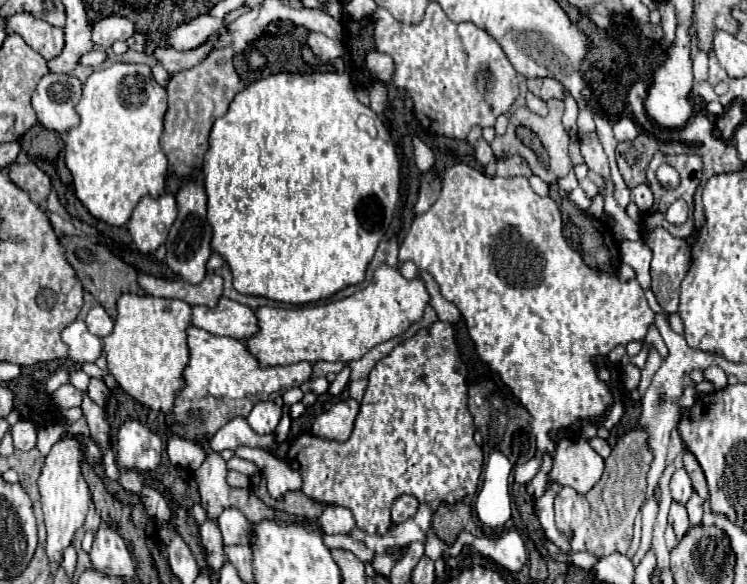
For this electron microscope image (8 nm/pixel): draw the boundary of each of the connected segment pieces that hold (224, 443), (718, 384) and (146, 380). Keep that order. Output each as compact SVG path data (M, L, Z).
M242 416L230 420L222 430L218 430L218 434L208 444L214 452L222 452L226 448L236 450L238 446L258 446L258 448L266 448L270 452L274 452L278 448L272 434L266 434L266 436L254 434L250 424Z
M708 366L708 368L702 370L702 372L704 372L704 380L712 382L716 390L720 390L722 386L728 384L728 382L726 382L726 372L724 372L722 368L718 368L718 366Z
M122 294L118 298L118 316L114 322L114 330L106 338L102 338L108 372L116 378L118 386L126 394L130 394L134 400L148 406L150 410L168 412L174 402L174 394L182 388L182 370L188 362L188 346L184 330L190 326L190 310L192 306L182 300L136 296L136 294Z

